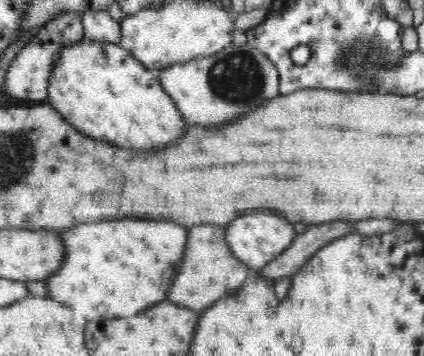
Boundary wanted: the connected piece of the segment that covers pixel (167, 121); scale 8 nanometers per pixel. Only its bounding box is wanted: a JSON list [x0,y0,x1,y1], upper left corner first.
[48,37,187,150]

